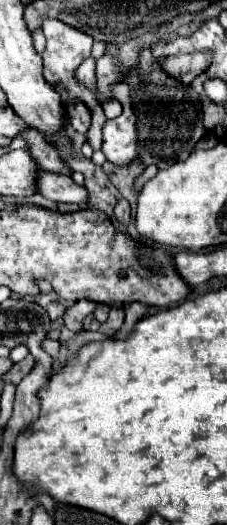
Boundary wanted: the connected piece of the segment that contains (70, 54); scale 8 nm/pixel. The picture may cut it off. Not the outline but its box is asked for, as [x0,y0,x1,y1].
[42,19,95,105]

